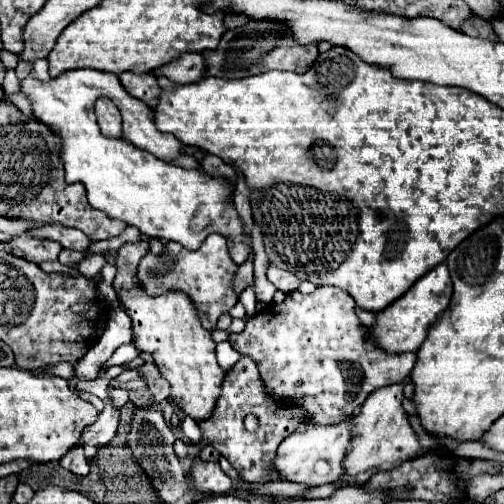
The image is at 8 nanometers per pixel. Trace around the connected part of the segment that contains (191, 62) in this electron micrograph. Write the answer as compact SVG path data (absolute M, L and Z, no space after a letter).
M199 52L181 54L177 60L155 70L155 74L163 74L171 82L193 82L193 80L197 82L199 78L205 76L205 72L207 72L207 62Z

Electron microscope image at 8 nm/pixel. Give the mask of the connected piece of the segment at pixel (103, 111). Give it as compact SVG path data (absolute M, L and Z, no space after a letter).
M97 98L95 102L95 114L97 114L97 122L99 128L105 136L121 136L121 112L117 110L117 106L113 104L113 100L109 98Z

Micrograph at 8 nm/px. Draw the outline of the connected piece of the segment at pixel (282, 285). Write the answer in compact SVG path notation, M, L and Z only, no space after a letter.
M269 264L269 268L267 268L267 280L273 282L277 286L277 290L283 290L283 292L291 292L291 290L295 290L299 286L297 276L293 276L293 274L285 272L285 270L279 270L273 264Z

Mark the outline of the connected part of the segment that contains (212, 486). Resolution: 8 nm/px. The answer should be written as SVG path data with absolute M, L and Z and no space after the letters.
M197 462L191 466L189 474L191 474L195 490L199 490L199 492L229 494L235 490L231 478L215 462Z

